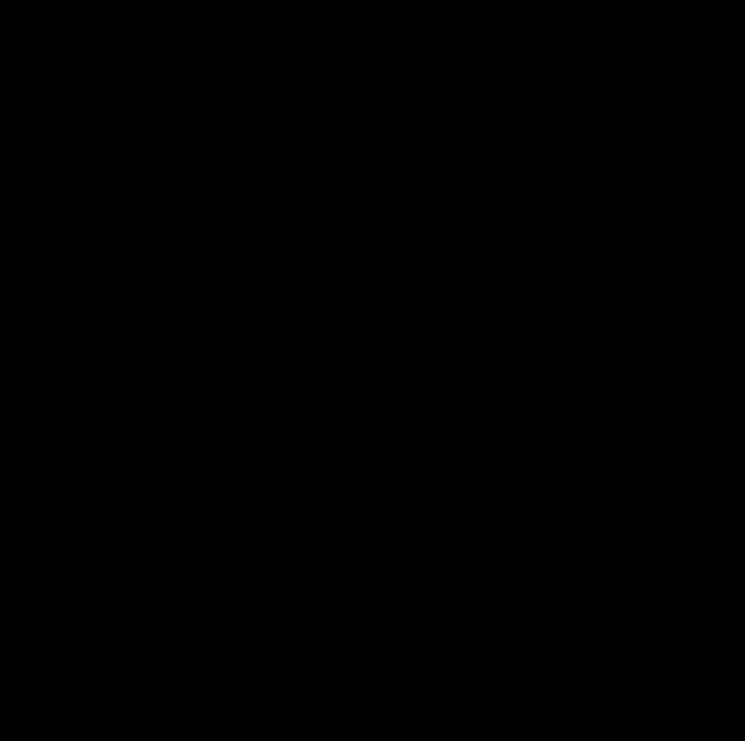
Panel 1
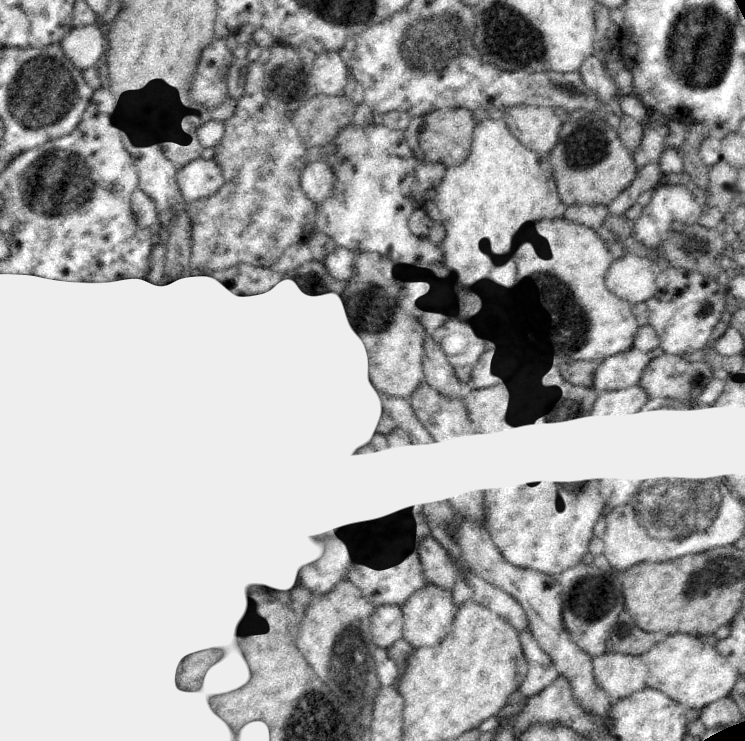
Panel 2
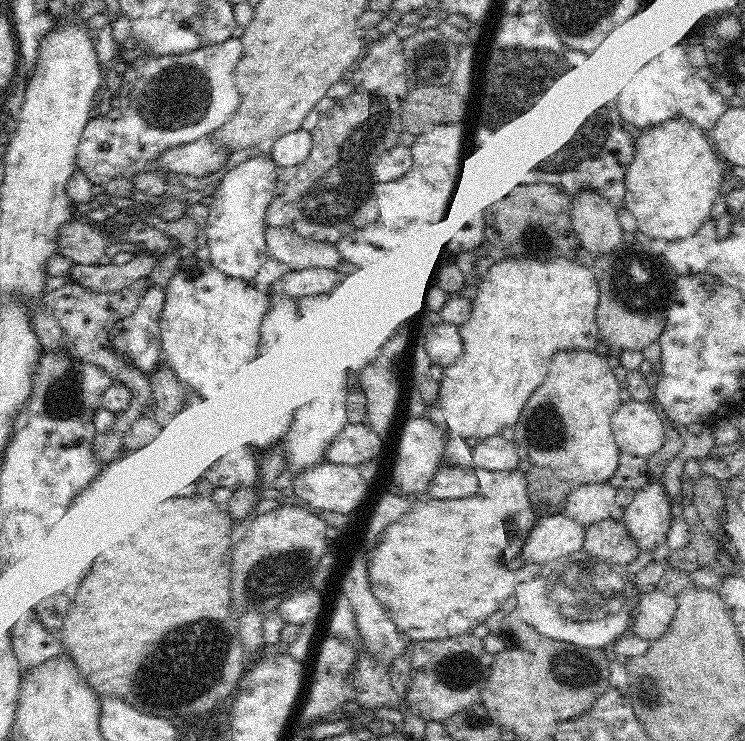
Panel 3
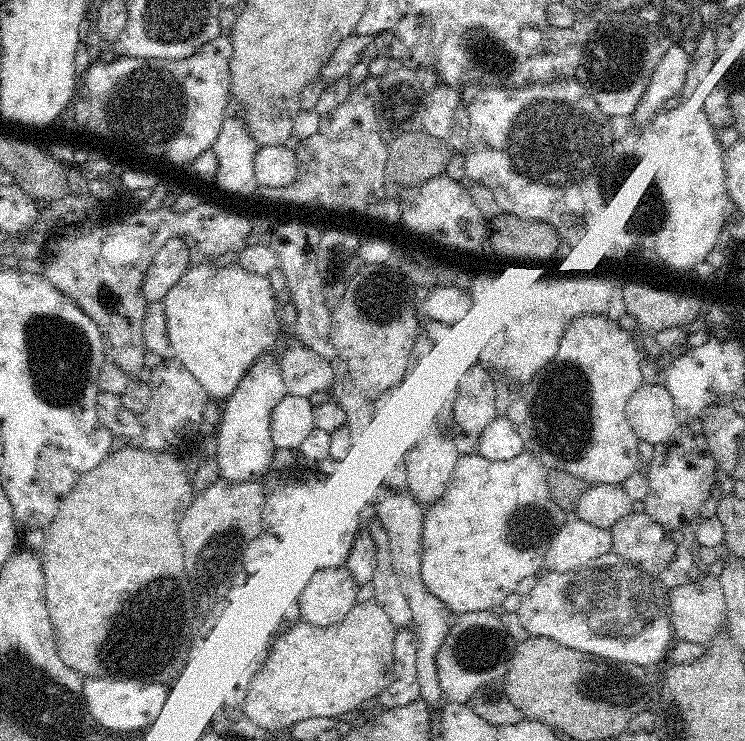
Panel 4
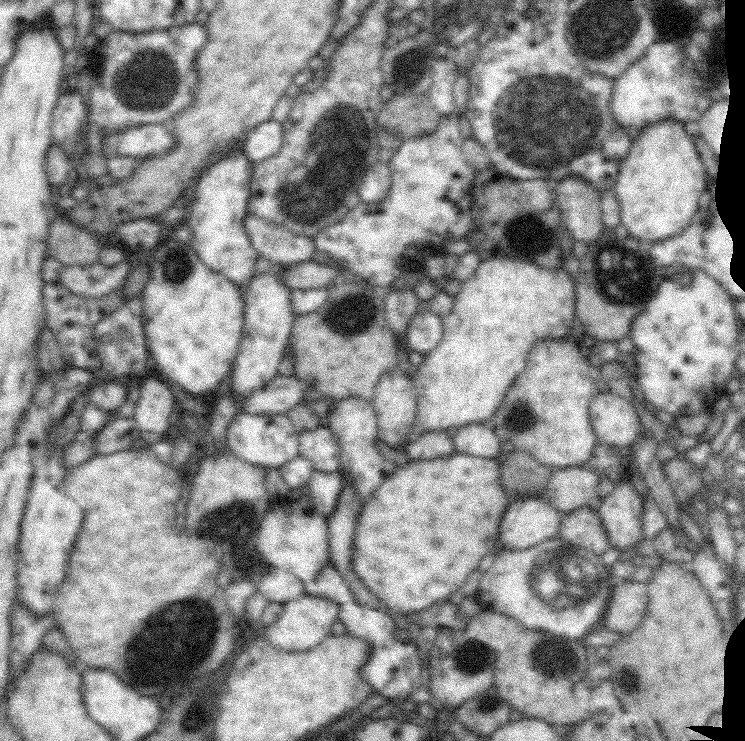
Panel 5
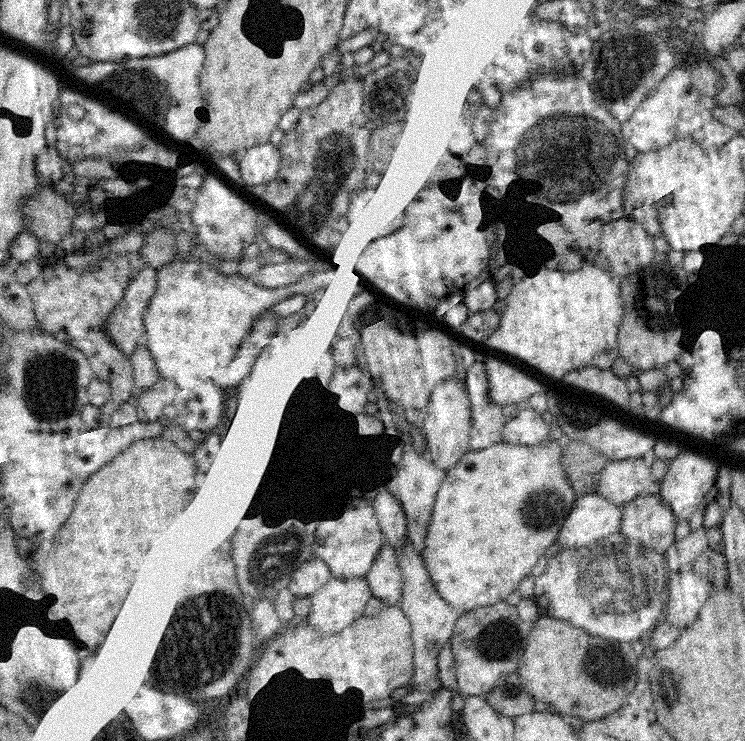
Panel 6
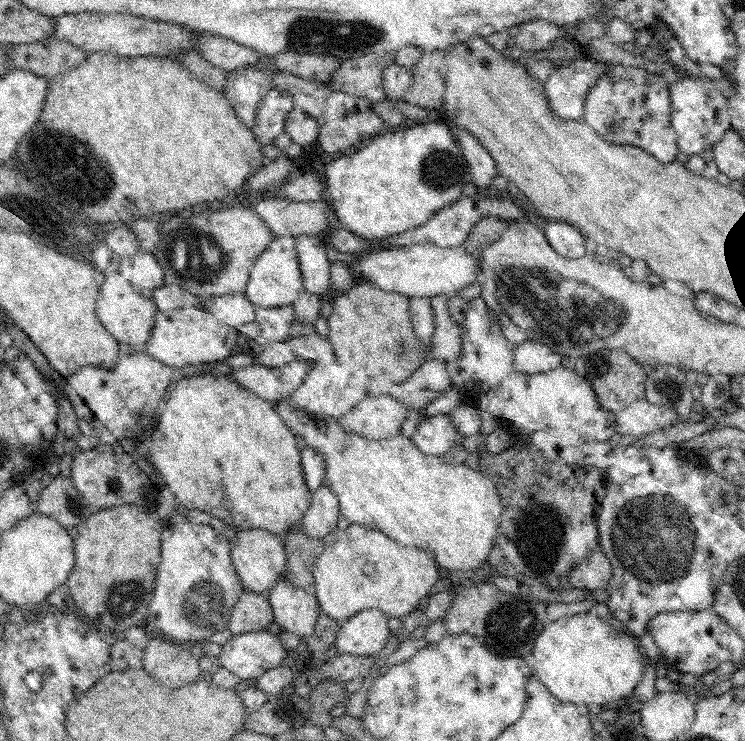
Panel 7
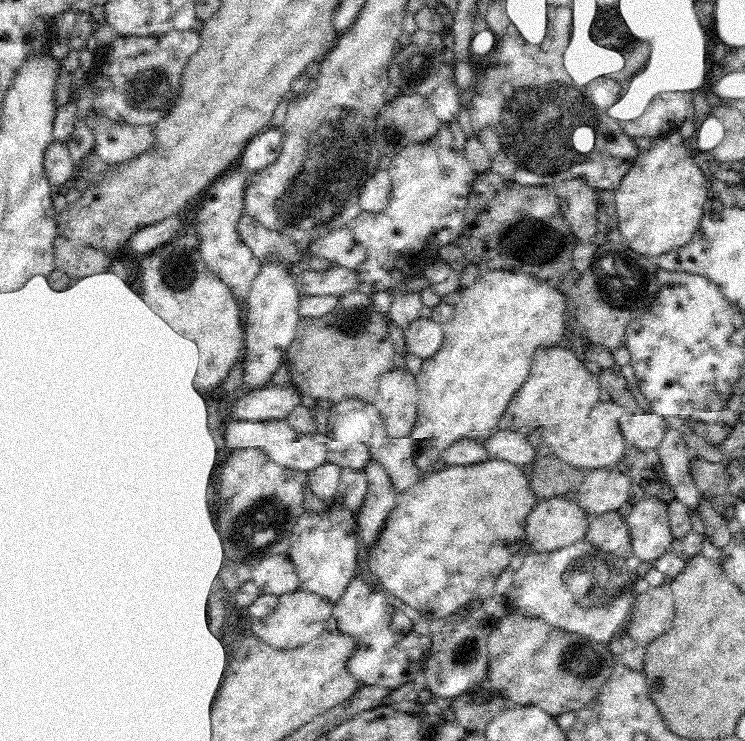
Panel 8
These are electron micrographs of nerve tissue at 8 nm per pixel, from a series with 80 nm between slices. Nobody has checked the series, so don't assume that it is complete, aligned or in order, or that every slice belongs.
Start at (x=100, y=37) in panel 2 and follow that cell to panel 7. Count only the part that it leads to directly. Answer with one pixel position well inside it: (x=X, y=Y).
(x=731, y=156)

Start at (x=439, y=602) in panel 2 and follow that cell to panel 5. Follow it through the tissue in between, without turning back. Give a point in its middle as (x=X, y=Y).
(x=305, y=622)

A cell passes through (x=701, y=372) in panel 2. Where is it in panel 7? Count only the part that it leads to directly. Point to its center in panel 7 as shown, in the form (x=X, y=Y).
(x=251, y=614)

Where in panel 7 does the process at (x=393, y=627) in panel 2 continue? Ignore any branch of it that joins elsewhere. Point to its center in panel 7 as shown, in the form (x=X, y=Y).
(x=140, y=274)

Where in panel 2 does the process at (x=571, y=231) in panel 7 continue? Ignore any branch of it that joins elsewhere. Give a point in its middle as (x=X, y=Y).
(x=202, y=178)

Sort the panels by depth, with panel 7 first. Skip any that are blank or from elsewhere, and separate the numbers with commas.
7, 8, 5, 3, 6, 4, 2

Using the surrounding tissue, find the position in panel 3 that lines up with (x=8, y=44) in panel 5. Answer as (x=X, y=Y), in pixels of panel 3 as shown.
(x=35, y=64)

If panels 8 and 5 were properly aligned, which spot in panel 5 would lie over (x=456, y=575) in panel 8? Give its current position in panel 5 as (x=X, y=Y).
(x=425, y=571)

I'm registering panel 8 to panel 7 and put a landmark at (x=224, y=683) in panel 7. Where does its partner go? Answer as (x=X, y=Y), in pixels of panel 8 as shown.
(x=671, y=567)

